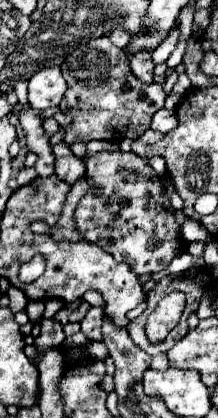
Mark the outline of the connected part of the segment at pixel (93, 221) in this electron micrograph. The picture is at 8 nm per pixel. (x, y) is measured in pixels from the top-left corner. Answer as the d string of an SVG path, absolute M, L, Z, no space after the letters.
M100 152L96 156L86 156L84 164L90 192L78 202L74 212L76 230L80 232L80 236L86 242L96 244L108 254L112 254L114 260L128 264L138 276L166 270L172 258L184 252L186 242L180 240L180 226L176 224L174 208L164 192L164 182L160 180L160 176L144 158L136 156L134 152Z

